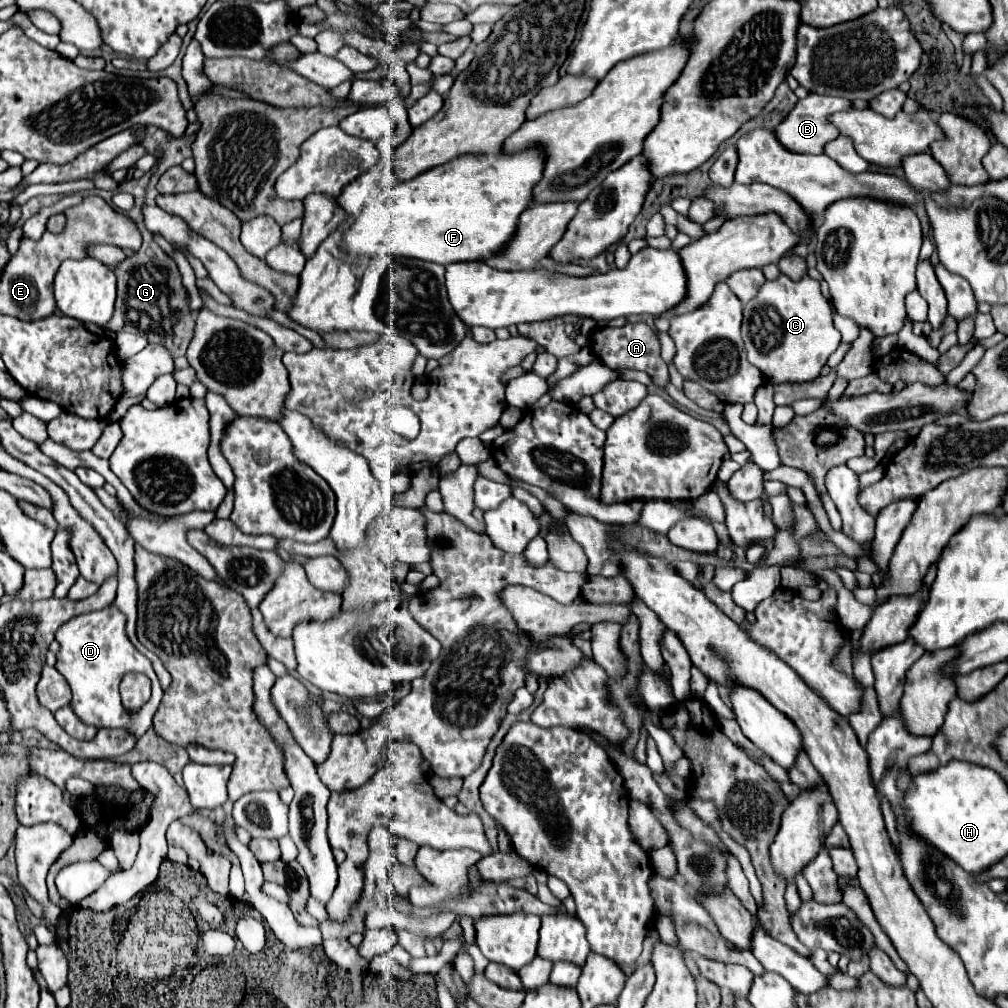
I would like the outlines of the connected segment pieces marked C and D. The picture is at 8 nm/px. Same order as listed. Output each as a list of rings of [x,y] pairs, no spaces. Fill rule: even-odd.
[[[787,275],[765,281],[757,295],[743,307],[741,335],[749,361],[773,383],[803,383],[819,377],[821,367],[841,341],[841,333],[833,323],[833,307],[821,295],[819,281],[809,275],[799,281],[793,281]]]
[[[109,605],[93,613],[77,615],[59,627],[59,631],[55,633],[55,639],[61,643],[55,667],[67,679],[73,691],[73,699],[71,699],[73,711],[89,725],[119,727],[119,729],[127,729],[135,737],[141,737],[153,723],[153,713],[159,707],[163,689],[149,659],[141,655],[133,647],[133,643],[127,639],[125,615],[115,605]],[[133,671],[145,673],[151,679],[153,693],[151,693],[151,699],[143,707],[139,707],[137,711],[127,711],[121,705],[119,683],[123,675],[133,673]]]

